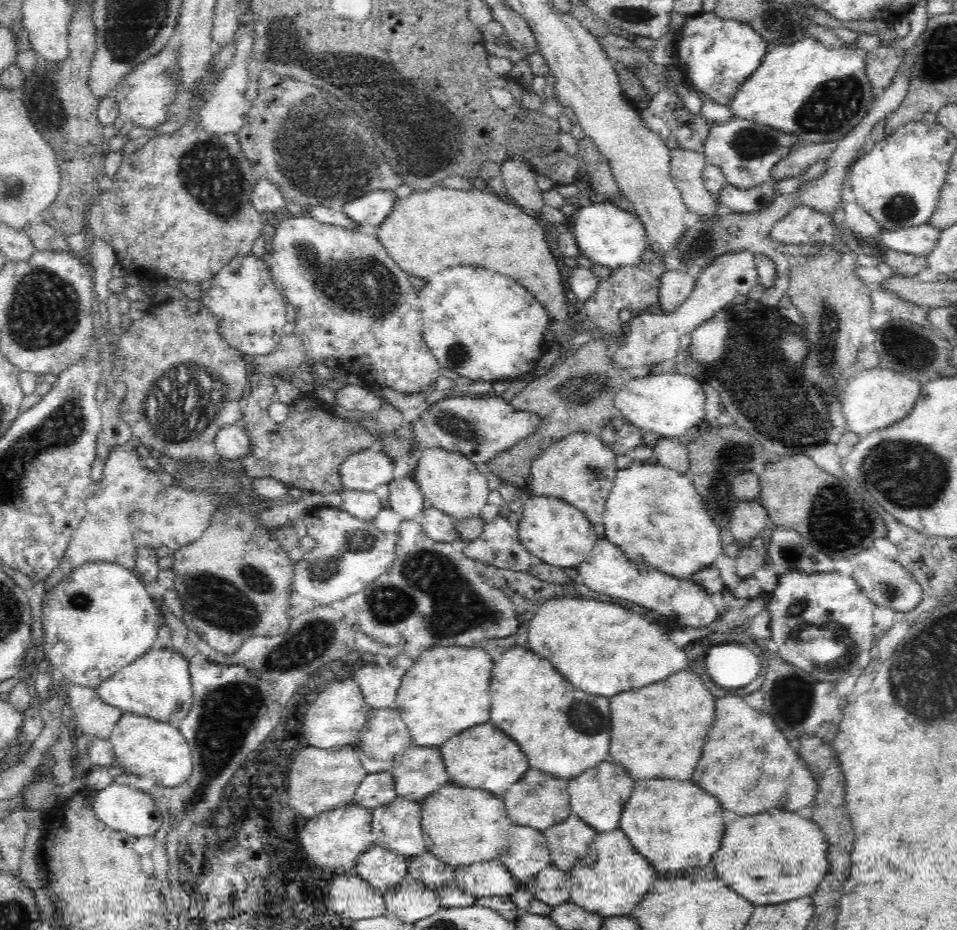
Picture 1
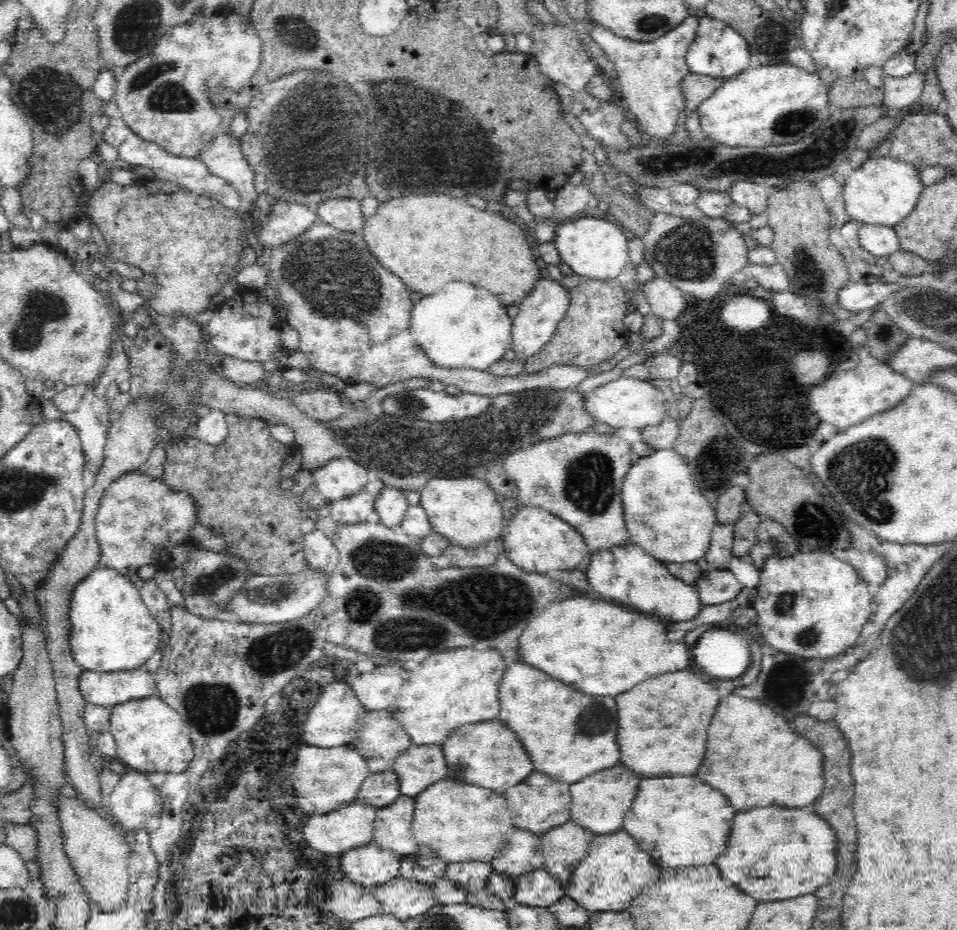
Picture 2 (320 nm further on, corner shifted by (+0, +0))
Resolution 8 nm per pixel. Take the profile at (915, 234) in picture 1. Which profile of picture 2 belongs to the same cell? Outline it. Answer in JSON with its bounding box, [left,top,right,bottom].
[858,224,901,258]

